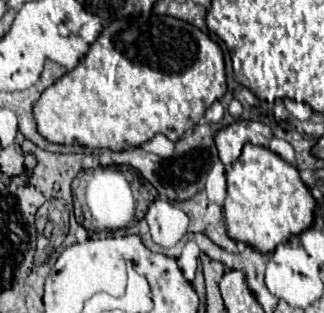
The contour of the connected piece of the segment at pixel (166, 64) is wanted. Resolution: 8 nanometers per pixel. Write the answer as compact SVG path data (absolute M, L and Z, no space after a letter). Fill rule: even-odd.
M149 16L149 20L115 20L103 28L83 60L51 84L33 106L37 130L55 144L81 144L87 148L127 150L141 146L155 134L179 140L191 130L205 110L227 90L221 48L199 28L171 16Z

